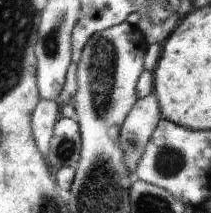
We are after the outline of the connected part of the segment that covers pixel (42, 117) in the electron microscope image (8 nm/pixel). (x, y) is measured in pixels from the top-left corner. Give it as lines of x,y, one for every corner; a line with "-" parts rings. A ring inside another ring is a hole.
41,98
37,111
34,112
34,134
38,148
47,158
52,148
52,138
56,133
56,124
62,118
62,107
54,98

